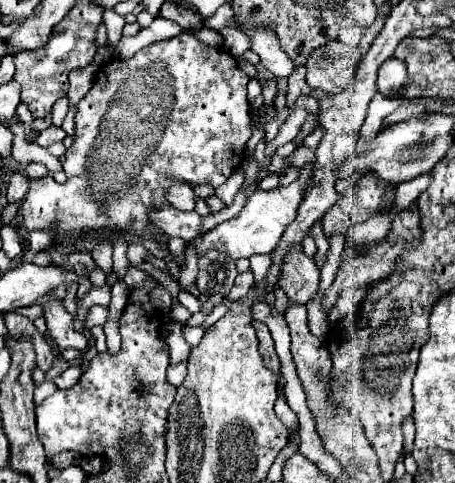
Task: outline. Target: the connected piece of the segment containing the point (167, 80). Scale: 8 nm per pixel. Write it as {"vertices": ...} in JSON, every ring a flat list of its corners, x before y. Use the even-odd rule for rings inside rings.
{"vertices":[[180,33,168,41,160,41,160,43,152,43,144,49,140,49,134,57,130,59,112,59,108,63,104,63,104,67,98,71,94,87,88,91,88,95,78,103,78,113,74,117,76,121,76,137,72,147,66,151,66,161,64,161,64,173,68,175,68,181,64,185,56,185,54,179,46,177,42,181,30,181,30,189,26,193,26,199,22,201,22,219,24,219,24,227,28,231,34,229,46,229,56,225,54,231,54,239,56,241,64,241,64,239,72,239,78,237,80,233,86,231,100,231,100,229,108,229,108,231,116,231,116,233,126,233,126,235,146,235,152,233,156,237,162,237,162,231,156,229,150,221,148,221,148,211,156,205,166,203,164,193,170,185,176,183,190,183,190,185,212,185,212,187,220,187,236,169,240,169,240,165,244,163,244,153,246,153,246,143,252,137,252,127,250,127,250,103,246,97,246,85,248,85,248,75,236,65,236,59,226,53,224,49,218,47,206,47,202,45,198,39,194,39,194,35,188,33]]}

